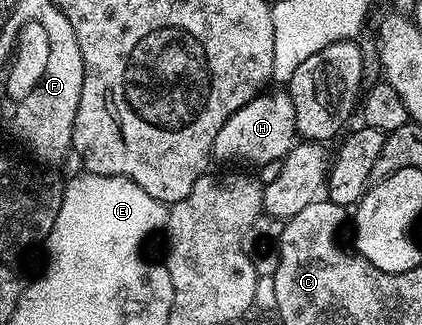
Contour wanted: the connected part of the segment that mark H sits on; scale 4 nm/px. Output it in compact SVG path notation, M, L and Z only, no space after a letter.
M269 89L260 95L256 95L251 101L247 101L247 105L243 105L243 109L239 109L235 113L231 113L231 117L227 117L223 129L219 129L219 133L215 133L212 158L216 162L218 159L219 162L225 163L221 165L229 165L232 164L229 163L232 159L242 159L245 163L260 165L276 159L284 160L298 138L298 134L295 125L295 105L291 101L289 92L285 89L277 90L281 91Z

